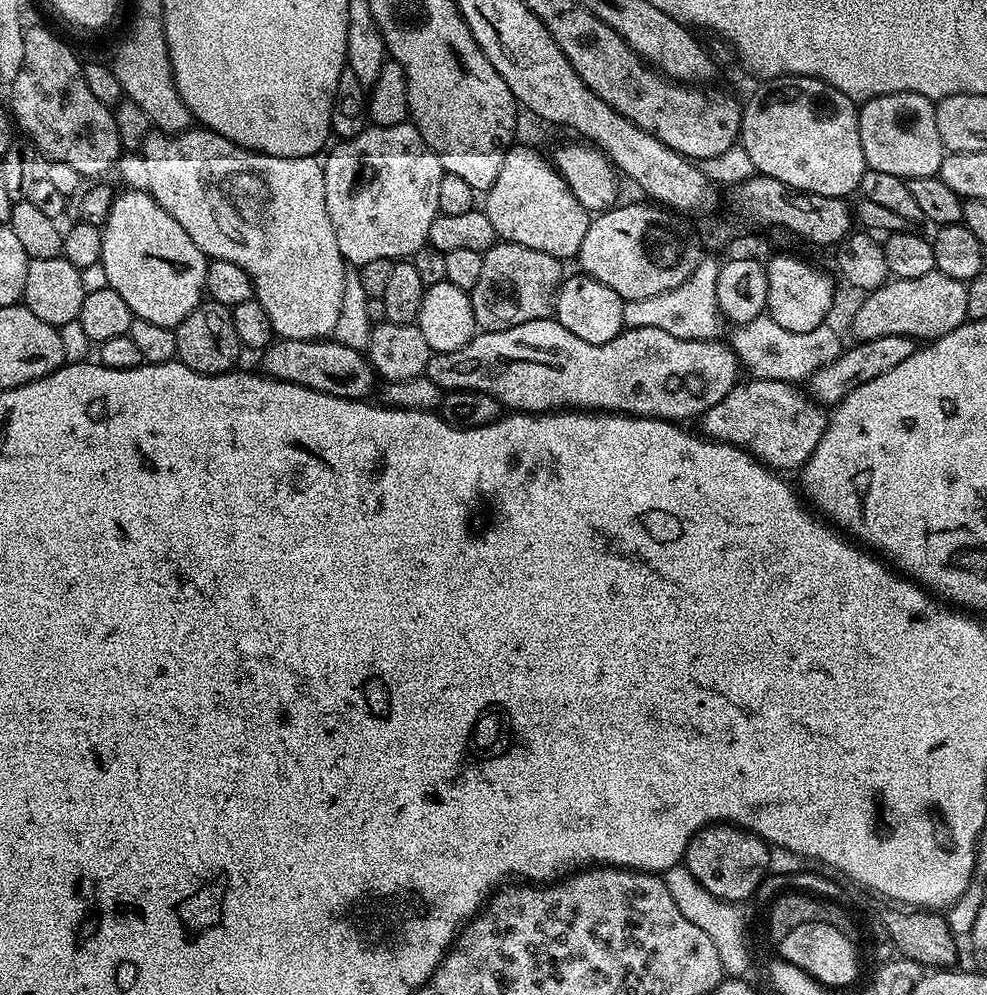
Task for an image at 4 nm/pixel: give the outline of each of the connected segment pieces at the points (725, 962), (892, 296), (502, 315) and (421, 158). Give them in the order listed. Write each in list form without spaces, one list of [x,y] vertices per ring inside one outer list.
[[[683,866],[671,868],[670,871],[663,873],[662,876],[666,890],[670,890],[670,898],[674,898],[678,910],[694,926],[699,926],[714,946],[718,946],[718,958],[722,958],[722,966],[725,973],[732,978],[744,978],[749,974],[748,967],[751,966],[752,960],[748,957],[748,944],[744,941],[744,916],[739,912],[737,905],[730,900],[720,900],[710,890],[706,890],[690,874],[690,870]]]
[[[935,271],[922,278],[889,279],[878,290],[867,293],[852,316],[852,332],[857,341],[904,335],[920,342],[945,336],[967,320],[965,281]]]
[[[497,242],[483,253],[482,275],[478,278],[478,286],[470,293],[477,329],[501,332],[522,326],[522,322],[547,320],[553,315],[556,293],[565,275],[562,261],[550,254],[542,254],[542,250],[530,250],[530,246],[507,242]]]
[[[411,122],[395,124],[394,126],[386,126],[385,128],[377,128],[375,126],[365,127],[362,134],[358,134],[352,140],[345,140],[337,143],[337,148],[332,153],[327,153],[328,160],[323,161],[324,177],[326,178],[326,210],[330,210],[330,222],[334,222],[334,234],[338,238],[338,250],[344,255],[345,261],[349,265],[359,266],[366,262],[374,262],[374,258],[386,258],[393,262],[399,261],[401,258],[412,258],[412,255],[428,244],[428,235],[430,234],[430,226],[434,222],[434,218],[440,215],[440,207],[438,206],[438,186],[442,183],[445,170],[440,165],[440,160],[434,154],[434,150],[430,150],[430,146],[426,146],[426,142],[422,138],[422,134]]]

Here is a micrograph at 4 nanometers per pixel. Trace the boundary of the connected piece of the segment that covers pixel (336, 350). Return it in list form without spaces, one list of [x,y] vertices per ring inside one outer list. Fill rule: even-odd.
[[[335,338],[323,340],[277,339],[263,349],[262,356],[264,356],[263,375],[351,400],[371,397],[372,387],[375,386],[376,380],[378,381],[378,373],[367,355],[361,349],[346,346]]]

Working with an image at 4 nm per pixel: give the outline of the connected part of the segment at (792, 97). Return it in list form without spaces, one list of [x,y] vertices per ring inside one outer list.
[[[779,76],[776,80],[770,80],[761,83],[761,88],[749,98],[748,104],[743,105],[742,115],[740,117],[740,138],[739,143],[742,150],[750,158],[750,162],[754,162],[757,173],[761,176],[769,176],[778,182],[782,182],[791,188],[797,188],[800,192],[813,192],[814,194],[822,194],[823,196],[835,196],[837,198],[848,198],[853,194],[859,193],[860,183],[862,182],[862,174],[868,171],[868,163],[862,154],[862,138],[860,137],[860,114],[858,111],[857,101],[846,98],[846,94],[842,94],[838,90],[834,90],[834,86],[830,86],[826,82],[822,82],[818,78],[810,78],[809,76]]]

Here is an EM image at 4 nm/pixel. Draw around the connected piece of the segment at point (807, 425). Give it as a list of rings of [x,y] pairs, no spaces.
[[[746,380],[745,384],[737,382],[718,406],[710,406],[710,410],[699,417],[698,424],[704,427],[703,435],[744,449],[777,473],[788,474],[791,468],[803,469],[818,442],[822,442],[829,413],[795,383]]]

